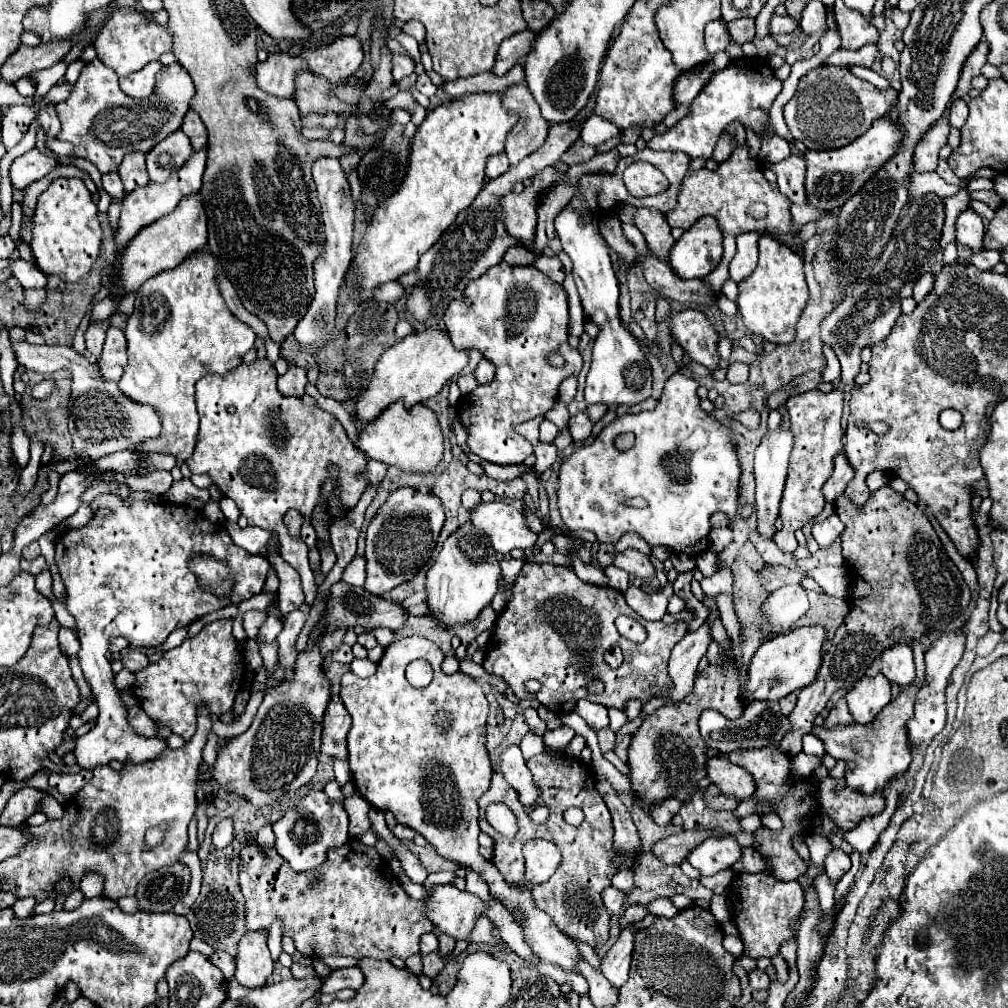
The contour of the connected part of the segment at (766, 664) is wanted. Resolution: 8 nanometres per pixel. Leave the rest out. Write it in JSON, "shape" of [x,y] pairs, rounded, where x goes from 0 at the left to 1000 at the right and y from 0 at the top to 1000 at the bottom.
{"shape":[[[815,620],[790,622],[758,636],[744,656],[742,689],[746,693],[776,693],[782,688],[808,678],[815,660],[817,638],[819,638],[819,624]]]}

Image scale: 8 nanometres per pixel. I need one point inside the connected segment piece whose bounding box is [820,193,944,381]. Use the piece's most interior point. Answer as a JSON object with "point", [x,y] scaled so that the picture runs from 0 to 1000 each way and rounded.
{"point":[861,311]}

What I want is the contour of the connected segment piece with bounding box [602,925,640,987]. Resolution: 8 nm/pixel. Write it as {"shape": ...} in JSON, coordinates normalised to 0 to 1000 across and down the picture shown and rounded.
{"shape":[[[631,918],[619,922],[615,926],[613,936],[609,936],[607,941],[601,945],[601,949],[597,951],[597,965],[611,979],[617,979],[623,971],[623,961],[625,961],[627,943],[629,943],[629,930],[633,924],[635,920]]]}

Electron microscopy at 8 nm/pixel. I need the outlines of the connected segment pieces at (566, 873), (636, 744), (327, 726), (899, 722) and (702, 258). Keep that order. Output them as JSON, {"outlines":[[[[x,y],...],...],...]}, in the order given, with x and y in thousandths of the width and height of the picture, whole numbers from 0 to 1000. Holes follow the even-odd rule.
{"outlines":[[[[536,747],[524,753],[524,763],[528,765],[530,777],[536,785],[536,795],[546,803],[546,811],[542,816],[532,818],[526,809],[522,807],[522,801],[516,797],[514,787],[500,775],[500,771],[488,771],[486,783],[482,789],[474,793],[476,801],[476,822],[484,826],[490,832],[490,858],[506,876],[518,876],[520,874],[520,850],[518,840],[526,832],[542,832],[548,834],[556,846],[558,854],[552,862],[552,866],[538,878],[530,878],[530,894],[532,898],[542,904],[548,914],[554,918],[558,926],[563,930],[581,936],[589,941],[595,941],[603,934],[605,926],[605,906],[597,894],[597,884],[607,878],[607,870],[613,866],[613,856],[607,852],[607,813],[605,805],[601,803],[601,797],[597,795],[595,787],[591,785],[591,767],[589,763],[581,761],[575,753],[563,749],[563,747]],[[486,795],[498,795],[502,797],[514,811],[516,824],[514,828],[504,834],[494,824],[490,824],[482,811],[480,803]],[[563,801],[573,801],[579,805],[579,814],[573,820],[567,820],[560,814],[560,805]]],[[[718,650],[720,654],[720,666],[714,666],[712,662],[708,660],[702,660],[692,672],[690,672],[690,678],[688,678],[688,686],[679,691],[671,701],[657,701],[653,705],[649,705],[647,709],[643,709],[639,713],[639,717],[635,719],[635,723],[627,729],[627,737],[625,737],[625,743],[623,743],[623,761],[625,761],[625,781],[627,781],[627,787],[643,801],[647,799],[653,799],[655,795],[661,795],[661,791],[671,791],[677,799],[681,799],[688,787],[692,787],[692,775],[700,771],[700,735],[696,733],[696,729],[692,727],[692,711],[698,703],[710,703],[714,705],[720,713],[732,713],[738,705],[738,697],[734,693],[734,682],[732,682],[732,672],[730,672],[730,664],[728,660],[722,656],[722,652]]],[[[327,695],[321,707],[319,743],[317,747],[343,753],[343,729],[347,723],[347,709],[337,695]]],[[[919,676],[911,680],[903,678],[901,682],[897,682],[891,688],[891,691],[885,693],[863,719],[845,717],[835,723],[815,723],[815,721],[806,723],[806,727],[817,735],[819,747],[823,747],[831,755],[837,755],[837,773],[843,783],[857,787],[857,789],[867,789],[867,787],[877,785],[885,773],[901,765],[905,757],[905,743],[903,743],[899,719],[907,711],[909,688],[917,680]]],[[[708,215],[692,217],[667,245],[665,265],[677,277],[704,273],[716,257],[716,229]]]]}

